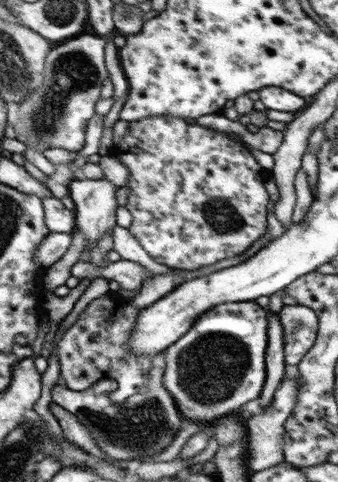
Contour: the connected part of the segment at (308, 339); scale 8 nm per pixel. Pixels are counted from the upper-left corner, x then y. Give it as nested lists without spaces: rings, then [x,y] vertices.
[[[284,305],[279,314],[283,326],[284,360],[293,369],[313,347],[318,317],[309,307]]]

